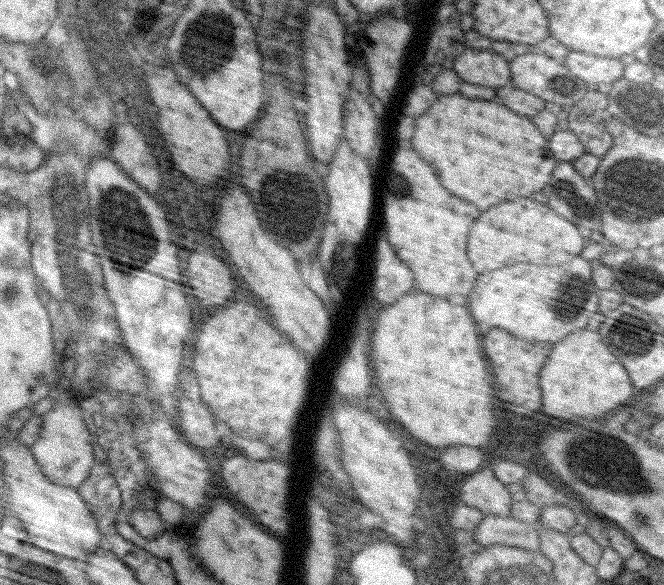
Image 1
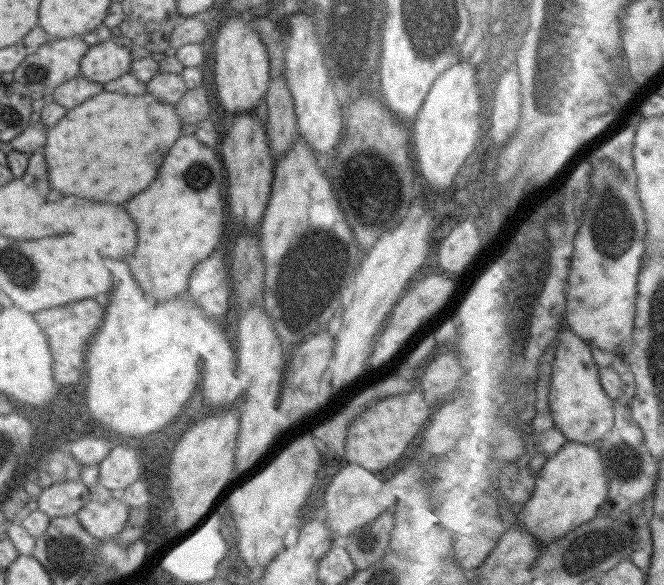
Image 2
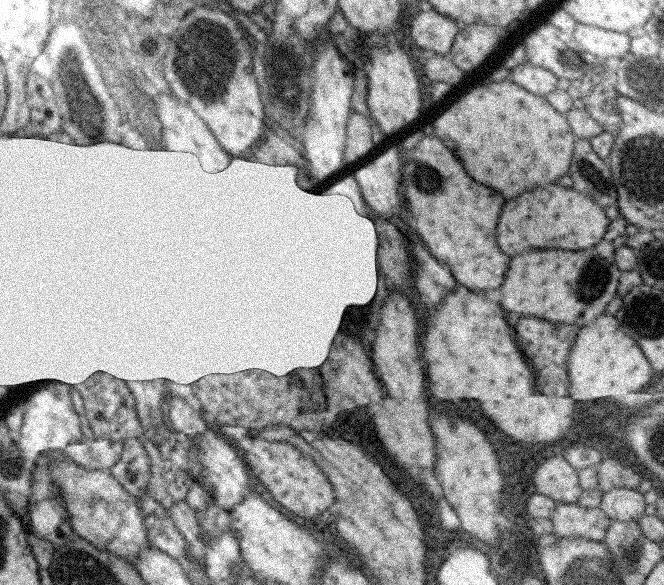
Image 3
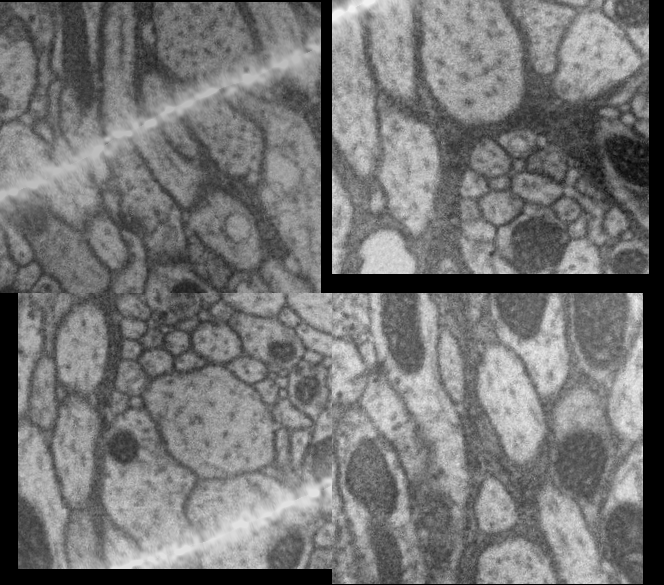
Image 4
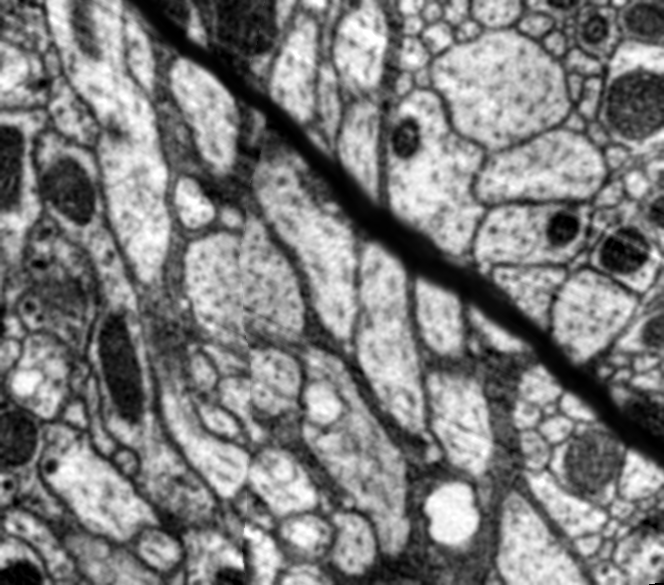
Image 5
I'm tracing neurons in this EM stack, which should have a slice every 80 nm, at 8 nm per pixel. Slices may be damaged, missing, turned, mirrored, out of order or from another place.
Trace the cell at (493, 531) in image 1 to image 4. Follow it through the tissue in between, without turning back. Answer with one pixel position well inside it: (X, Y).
(499, 208)

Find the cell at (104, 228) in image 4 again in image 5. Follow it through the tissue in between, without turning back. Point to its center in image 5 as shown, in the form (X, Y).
(157, 546)

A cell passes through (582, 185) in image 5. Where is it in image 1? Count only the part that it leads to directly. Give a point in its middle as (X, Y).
(520, 231)

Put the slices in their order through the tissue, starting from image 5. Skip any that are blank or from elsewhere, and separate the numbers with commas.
5, 4, 2, 3, 1

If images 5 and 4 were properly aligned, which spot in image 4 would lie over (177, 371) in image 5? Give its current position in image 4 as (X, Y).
(133, 99)

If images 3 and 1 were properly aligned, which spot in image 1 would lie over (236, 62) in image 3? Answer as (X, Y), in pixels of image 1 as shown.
(237, 51)

